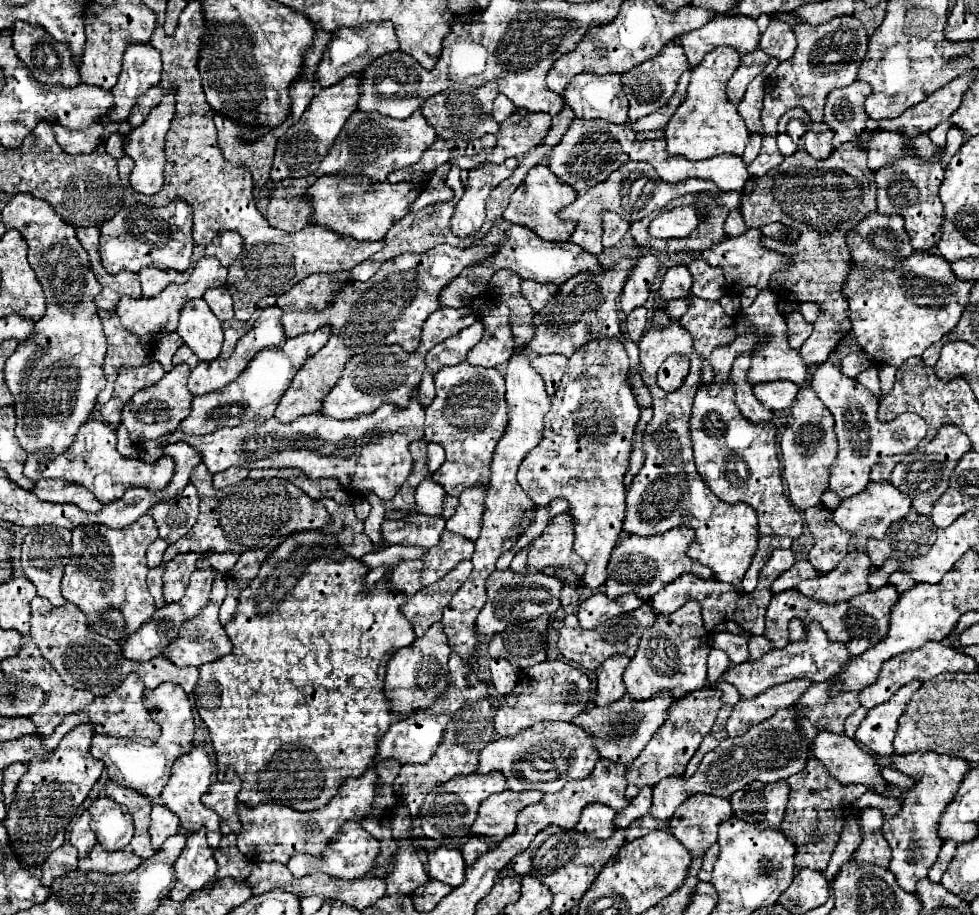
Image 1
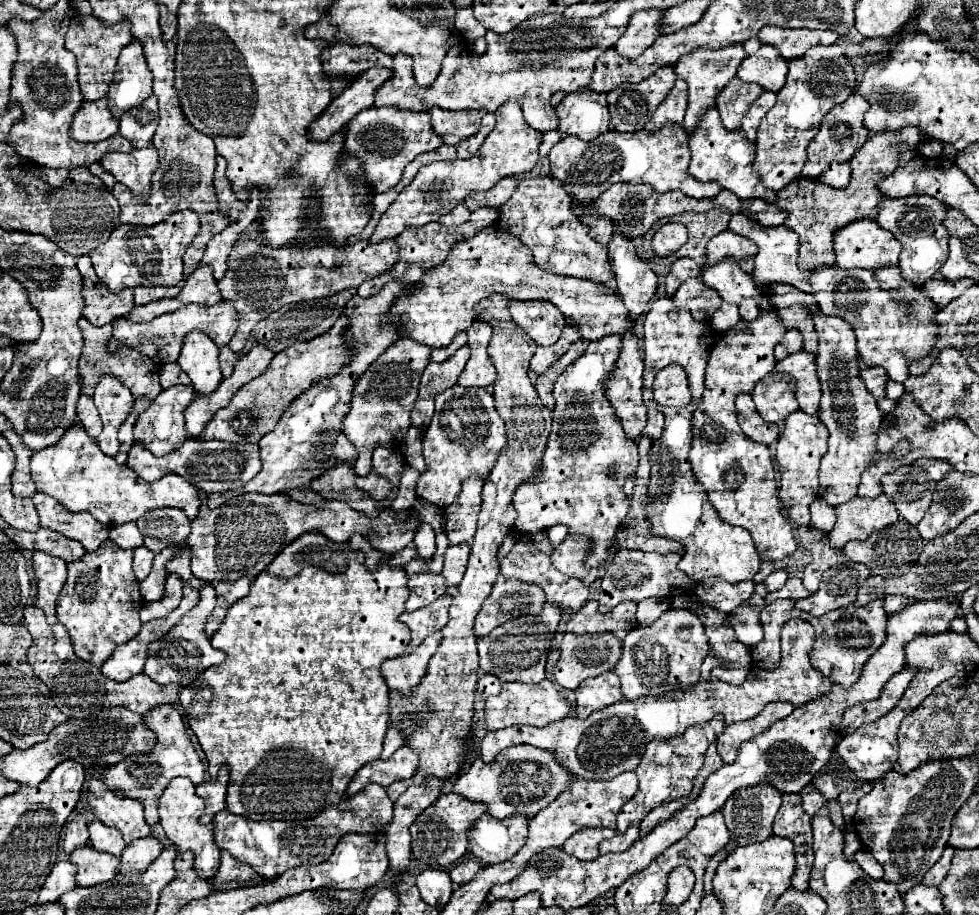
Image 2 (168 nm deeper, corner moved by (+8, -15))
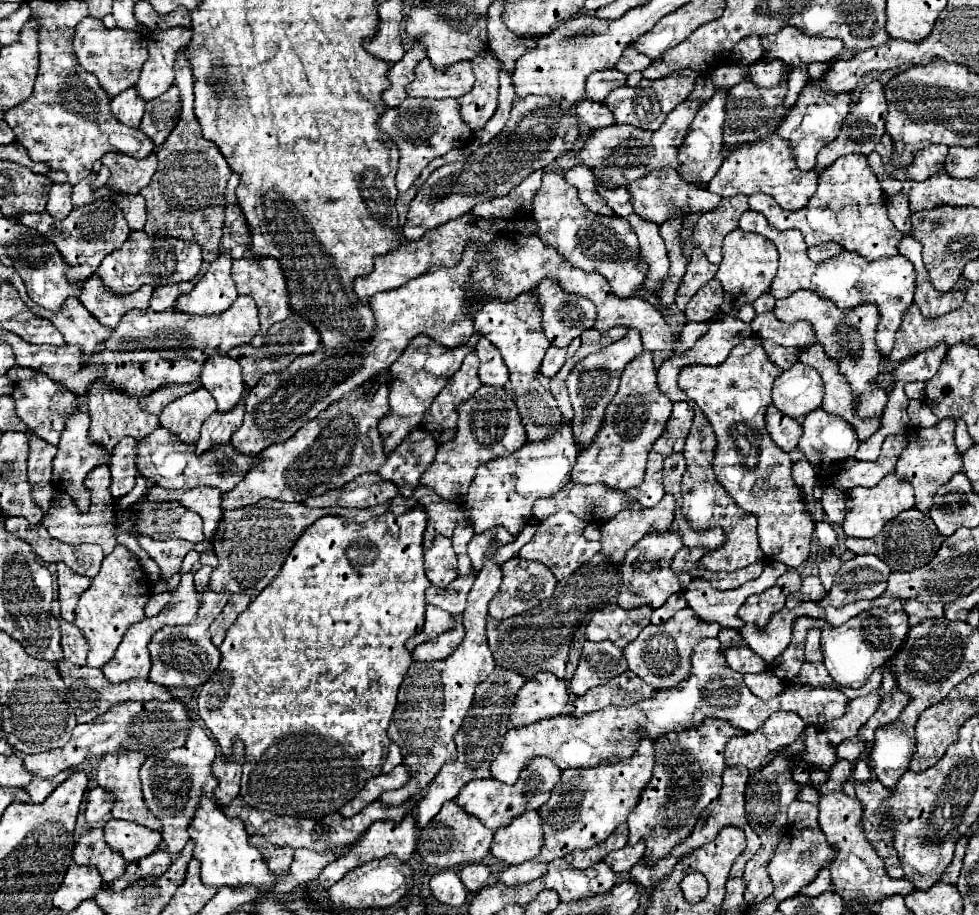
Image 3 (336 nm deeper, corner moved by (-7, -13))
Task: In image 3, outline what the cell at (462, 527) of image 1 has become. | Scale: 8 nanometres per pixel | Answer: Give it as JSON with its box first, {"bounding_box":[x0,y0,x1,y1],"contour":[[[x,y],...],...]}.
{"bounding_box":[464,425,578,535],"contour":[[[562,425],[556,435],[542,443],[526,443],[508,457],[498,457],[480,465],[464,503],[474,533],[484,533],[496,525],[504,525],[512,535],[520,533],[532,519],[534,501],[540,497],[552,497],[552,493],[558,493],[570,481],[576,457],[578,447],[572,439],[572,429],[570,425]]]}

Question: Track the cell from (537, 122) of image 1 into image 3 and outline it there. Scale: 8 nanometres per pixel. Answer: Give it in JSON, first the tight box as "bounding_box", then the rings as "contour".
{"bounding_box":[402,95,578,241],"contour":[[[532,95],[514,99],[510,119],[500,135],[496,135],[488,145],[482,145],[466,161],[442,165],[426,179],[418,195],[410,201],[408,219],[402,229],[404,237],[408,241],[420,239],[426,231],[466,215],[474,205],[506,195],[532,171],[544,169],[562,153],[570,151],[578,133],[576,115],[560,113],[560,109],[556,109],[548,97]]]}

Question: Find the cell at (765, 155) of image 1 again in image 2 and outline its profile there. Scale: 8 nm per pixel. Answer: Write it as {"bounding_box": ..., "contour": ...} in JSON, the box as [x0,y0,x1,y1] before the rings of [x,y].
{"bounding_box":[753,45,855,191],"contour":[[[839,45],[819,47],[819,55],[815,59],[803,57],[789,63],[787,83],[777,93],[775,107],[763,117],[755,141],[757,155],[753,167],[759,171],[765,187],[779,191],[791,181],[799,179],[807,159],[805,149],[817,135],[825,113],[829,113],[835,105],[843,103],[853,93],[853,87],[855,71]]]}

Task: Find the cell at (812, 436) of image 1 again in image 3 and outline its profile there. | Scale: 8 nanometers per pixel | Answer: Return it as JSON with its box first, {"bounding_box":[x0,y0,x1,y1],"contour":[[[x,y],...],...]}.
{"bounding_box":[798,409,858,485],"contour":[[[816,409],[816,411],[808,413],[808,415],[804,417],[802,429],[804,429],[804,433],[802,433],[802,437],[800,437],[798,449],[802,451],[802,455],[804,455],[804,457],[810,461],[810,465],[814,467],[818,479],[826,485],[826,483],[832,481],[830,475],[834,475],[836,465],[838,465],[840,461],[844,461],[846,457],[852,457],[852,455],[856,453],[856,449],[858,449],[856,431],[854,431],[854,427],[852,427],[848,421],[844,421],[844,419],[836,417],[836,415],[826,413],[824,409]]]}

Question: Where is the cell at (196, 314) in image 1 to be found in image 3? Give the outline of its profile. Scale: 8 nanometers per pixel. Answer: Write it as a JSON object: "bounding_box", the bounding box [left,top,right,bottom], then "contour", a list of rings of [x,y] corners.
{"bounding_box":[200,351,244,411],"contour":[[[216,351],[206,359],[200,381],[216,399],[218,411],[232,409],[244,389],[240,365],[222,351]]]}

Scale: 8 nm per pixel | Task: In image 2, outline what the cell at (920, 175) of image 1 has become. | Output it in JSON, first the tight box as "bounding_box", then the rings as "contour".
{"bounding_box":[875,195,949,287],"contour":[[[911,195],[905,199],[883,197],[883,203],[879,205],[879,217],[875,221],[883,229],[891,231],[903,245],[899,267],[905,281],[913,281],[913,285],[921,287],[935,277],[939,267],[943,267],[949,255],[947,249],[949,233],[945,227],[945,219],[947,219],[947,207],[929,195]]]}

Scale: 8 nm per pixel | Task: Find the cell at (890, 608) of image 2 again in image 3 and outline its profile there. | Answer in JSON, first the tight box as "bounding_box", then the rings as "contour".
{"bounding_box":[904,599,944,619],"contour":[[[908,599],[908,601],[904,601],[904,611],[912,619],[934,619],[934,617],[944,615],[944,605],[940,605],[940,603],[920,603],[916,599]]]}

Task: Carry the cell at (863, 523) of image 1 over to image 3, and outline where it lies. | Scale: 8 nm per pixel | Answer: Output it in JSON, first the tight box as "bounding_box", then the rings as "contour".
{"bounding_box":[842,473,914,539],"contour":[[[894,473],[884,477],[876,487],[854,487],[852,491],[846,491],[846,519],[842,523],[842,529],[846,537],[858,537],[858,539],[872,539],[876,537],[888,521],[892,521],[898,513],[908,511],[914,507],[914,493],[912,485],[906,481],[900,481]]]}

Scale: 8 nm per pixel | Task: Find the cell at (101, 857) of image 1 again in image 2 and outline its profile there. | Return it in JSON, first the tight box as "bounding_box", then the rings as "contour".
{"bounding_box":[69,845,119,887],"contour":[[[89,845],[77,847],[77,851],[73,851],[69,855],[69,861],[79,867],[79,873],[77,873],[79,887],[93,887],[99,883],[107,883],[109,879],[115,877],[117,869],[119,869],[117,857],[113,857],[109,853],[93,851],[93,847],[89,847]]]}

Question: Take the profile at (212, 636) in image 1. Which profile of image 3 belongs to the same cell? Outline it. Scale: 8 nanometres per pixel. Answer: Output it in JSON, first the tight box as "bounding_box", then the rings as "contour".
{"bounding_box":[150,565,228,687],"contour":[[[208,565],[200,567],[194,575],[196,585],[200,585],[200,591],[204,591],[202,597],[202,605],[200,611],[196,615],[196,619],[190,625],[182,625],[182,627],[164,627],[160,629],[152,641],[150,641],[150,657],[152,657],[152,669],[150,669],[150,681],[164,685],[164,687],[200,687],[204,685],[210,675],[218,669],[220,661],[222,661],[222,653],[220,649],[210,641],[210,623],[222,613],[226,601],[228,601],[228,593],[214,593],[208,587],[204,587],[210,579],[212,569]]]}

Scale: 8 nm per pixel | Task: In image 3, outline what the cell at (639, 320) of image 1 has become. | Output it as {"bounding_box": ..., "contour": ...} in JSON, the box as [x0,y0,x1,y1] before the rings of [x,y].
{"bounding_box":[570,351,672,491],"contour":[[[642,351],[624,367],[618,393],[608,405],[600,437],[596,437],[590,449],[580,451],[570,479],[584,485],[604,483],[612,489],[624,489],[624,491],[640,487],[644,481],[646,457],[656,437],[664,431],[668,413],[672,413],[672,403],[668,401],[668,397],[664,397],[664,393],[660,393],[656,385],[654,357],[650,351]]]}

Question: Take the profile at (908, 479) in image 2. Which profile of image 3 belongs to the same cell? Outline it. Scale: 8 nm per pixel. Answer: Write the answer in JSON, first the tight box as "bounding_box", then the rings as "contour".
{"bounding_box":[896,419,962,513],"contour":[[[954,419],[938,421],[938,425],[928,429],[912,429],[908,433],[908,439],[910,439],[910,445],[896,463],[896,475],[914,487],[916,509],[922,513],[928,513],[932,507],[934,493],[942,485],[946,485],[956,473],[962,471],[962,461],[954,445]]]}

